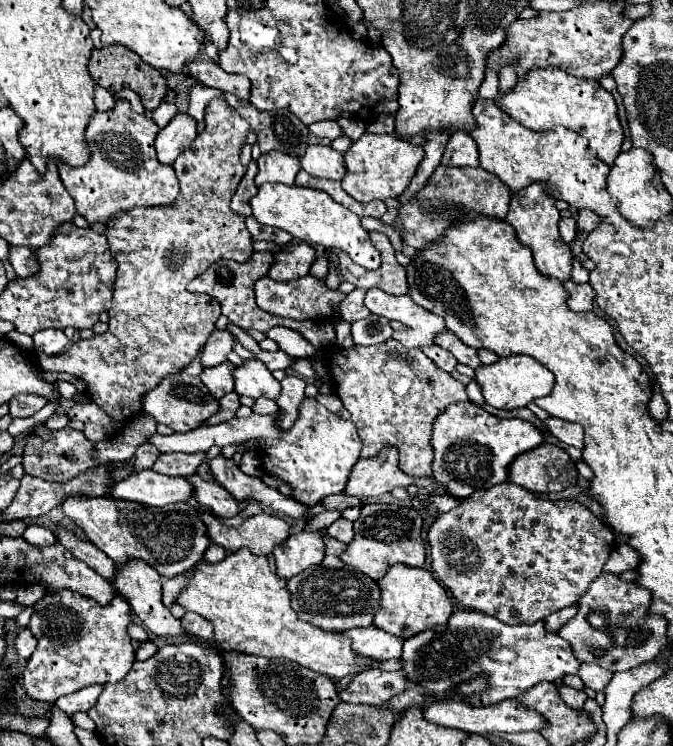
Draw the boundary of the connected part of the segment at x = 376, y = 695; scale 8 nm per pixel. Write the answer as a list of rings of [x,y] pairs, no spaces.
[[[365,670],[365,672],[359,672],[349,682],[349,686],[339,692],[339,698],[343,702],[351,702],[351,704],[379,706],[403,690],[405,690],[405,674],[403,672]]]

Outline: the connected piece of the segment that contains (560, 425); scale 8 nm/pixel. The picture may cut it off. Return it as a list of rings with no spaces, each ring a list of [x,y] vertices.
[[[549,418],[545,424],[547,424],[547,430],[555,438],[559,438],[561,442],[565,442],[569,446],[575,446],[575,448],[583,450],[583,428],[579,424],[565,422],[561,418]]]

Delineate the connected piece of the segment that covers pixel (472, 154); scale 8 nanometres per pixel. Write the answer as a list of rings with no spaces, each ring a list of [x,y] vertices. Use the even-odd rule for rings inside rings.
[[[455,132],[445,148],[445,166],[477,166],[477,144],[467,132]]]

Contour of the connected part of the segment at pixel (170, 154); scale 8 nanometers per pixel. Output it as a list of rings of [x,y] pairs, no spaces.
[[[179,112],[163,130],[159,130],[155,148],[157,148],[157,158],[161,164],[173,166],[175,158],[191,146],[191,142],[197,136],[197,122],[189,118],[187,114]]]

